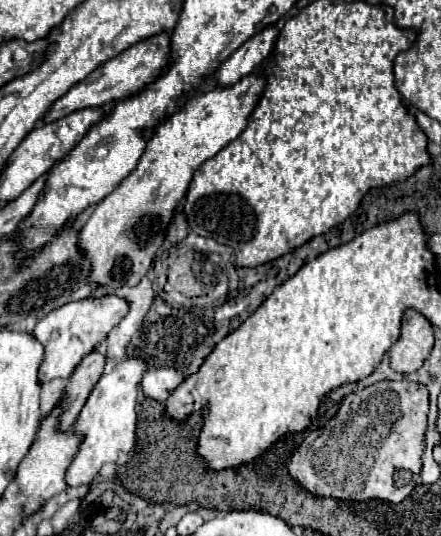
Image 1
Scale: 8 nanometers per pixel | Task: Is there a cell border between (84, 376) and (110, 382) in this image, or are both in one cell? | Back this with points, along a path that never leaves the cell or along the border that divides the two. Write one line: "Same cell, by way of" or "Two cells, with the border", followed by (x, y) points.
Two cells, with the border (73, 429), (79, 413), (83, 410), (91, 391), (95, 388), (104, 372)

